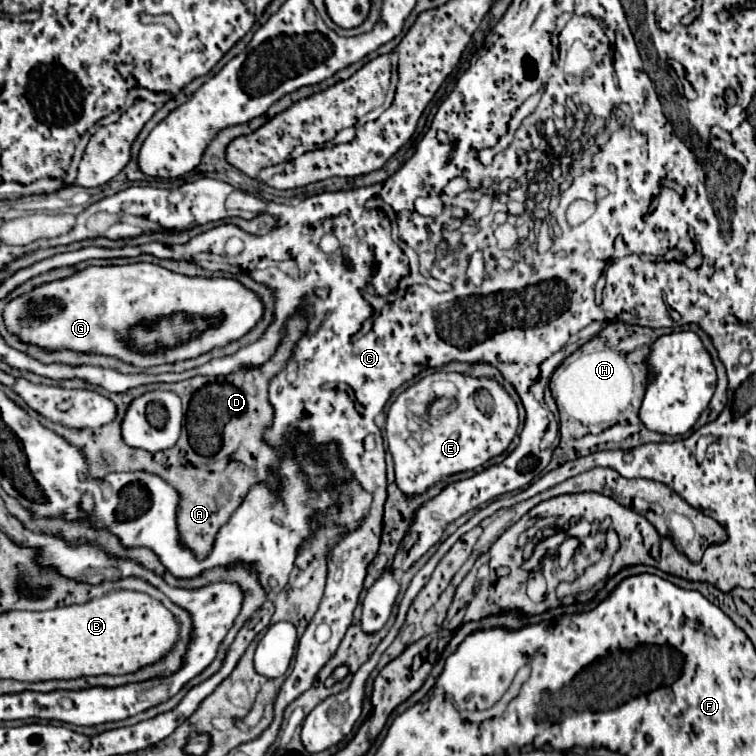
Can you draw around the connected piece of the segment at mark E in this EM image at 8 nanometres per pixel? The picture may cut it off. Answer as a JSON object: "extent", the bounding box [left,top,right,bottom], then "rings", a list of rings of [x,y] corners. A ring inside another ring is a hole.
{"extent":[385,371,519,497],"rings":[[[439,371],[433,375],[427,375],[419,383],[411,385],[407,391],[403,391],[395,399],[395,403],[391,405],[389,415],[387,415],[385,435],[387,435],[387,445],[389,445],[389,451],[393,457],[393,465],[395,465],[395,483],[403,495],[411,497],[417,493],[425,493],[429,487],[433,487],[435,483],[439,483],[445,477],[481,467],[487,461],[491,461],[507,451],[507,447],[511,445],[511,441],[517,433],[517,425],[519,425],[517,405],[497,381],[487,379],[487,377],[475,379],[475,377],[467,377],[461,373],[439,373]],[[439,379],[447,379],[457,385],[457,389],[459,389],[457,401],[461,401],[461,403],[457,405],[455,413],[447,415],[447,423],[429,427],[429,439],[421,439],[409,429],[409,421],[415,415],[419,415],[419,411],[423,411],[423,405],[429,407],[435,401],[435,393],[433,393],[431,385]],[[481,389],[489,391],[489,395],[491,395],[491,401],[495,407],[491,415],[483,415],[475,403],[475,397]]]}

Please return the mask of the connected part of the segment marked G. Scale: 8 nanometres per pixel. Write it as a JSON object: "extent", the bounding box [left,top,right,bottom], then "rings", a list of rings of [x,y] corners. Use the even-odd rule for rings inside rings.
{"extent":[3,263,265,369],"rings":[[[129,263],[103,267],[91,265],[73,273],[71,277],[39,285],[5,305],[3,323],[7,331],[17,335],[23,343],[41,347],[45,351],[69,349],[77,353],[111,355],[129,365],[147,369],[163,363],[195,359],[215,347],[225,347],[227,343],[247,335],[261,321],[263,313],[265,307],[259,295],[237,279],[187,277],[153,263]],[[179,311],[187,315],[195,313],[201,317],[223,315],[223,321],[219,327],[203,331],[197,339],[159,353],[147,355],[127,343],[129,327],[133,327],[137,321]]]}

